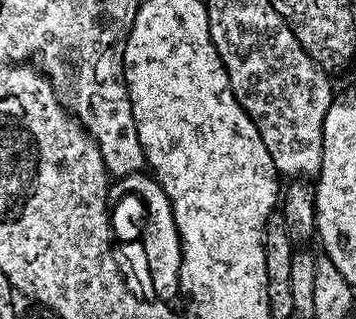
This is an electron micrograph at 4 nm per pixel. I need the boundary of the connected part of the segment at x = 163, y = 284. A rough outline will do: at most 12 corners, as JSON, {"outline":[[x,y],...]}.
{"outline":[[147,173],[119,177],[111,193],[140,192],[148,220],[140,239],[154,268],[153,295],[179,295],[182,239],[171,202]]}

